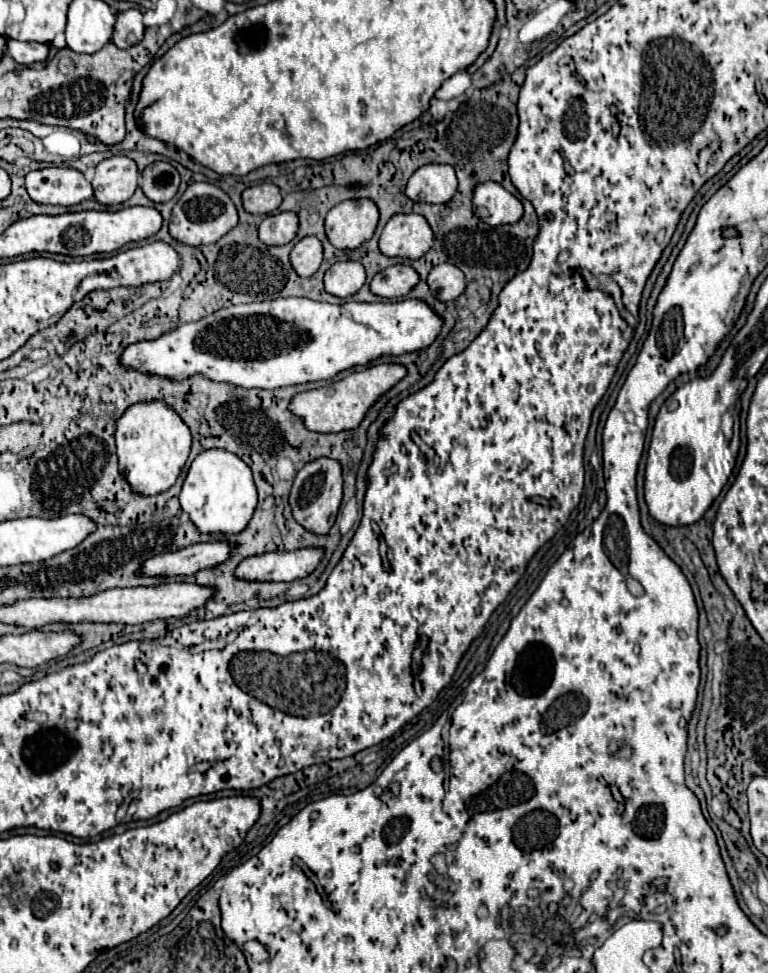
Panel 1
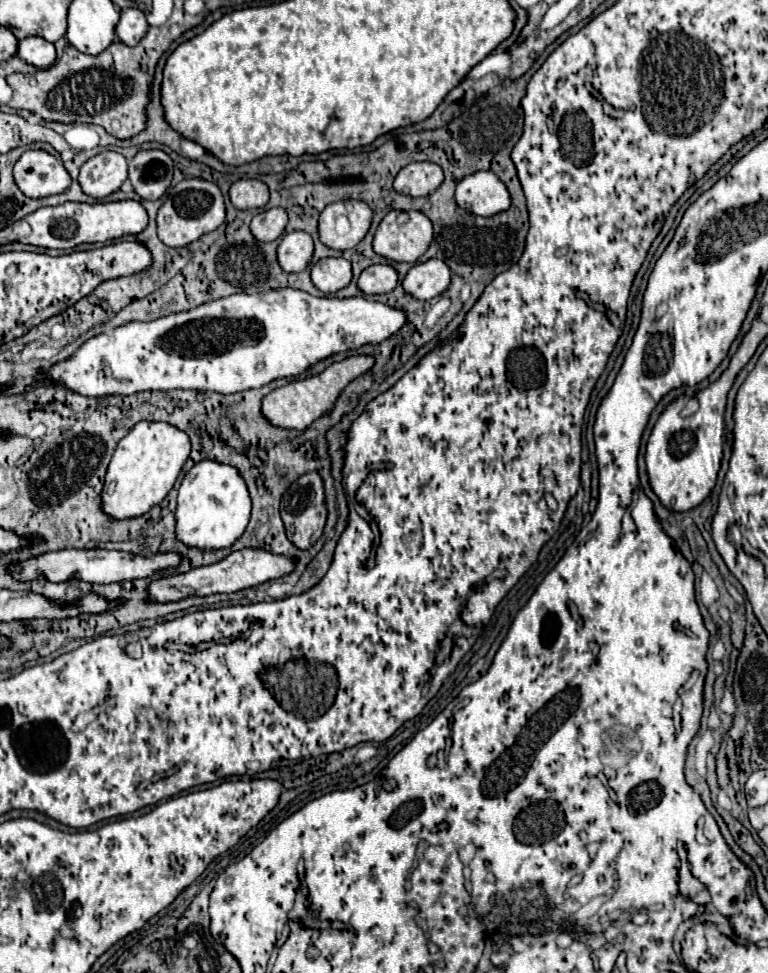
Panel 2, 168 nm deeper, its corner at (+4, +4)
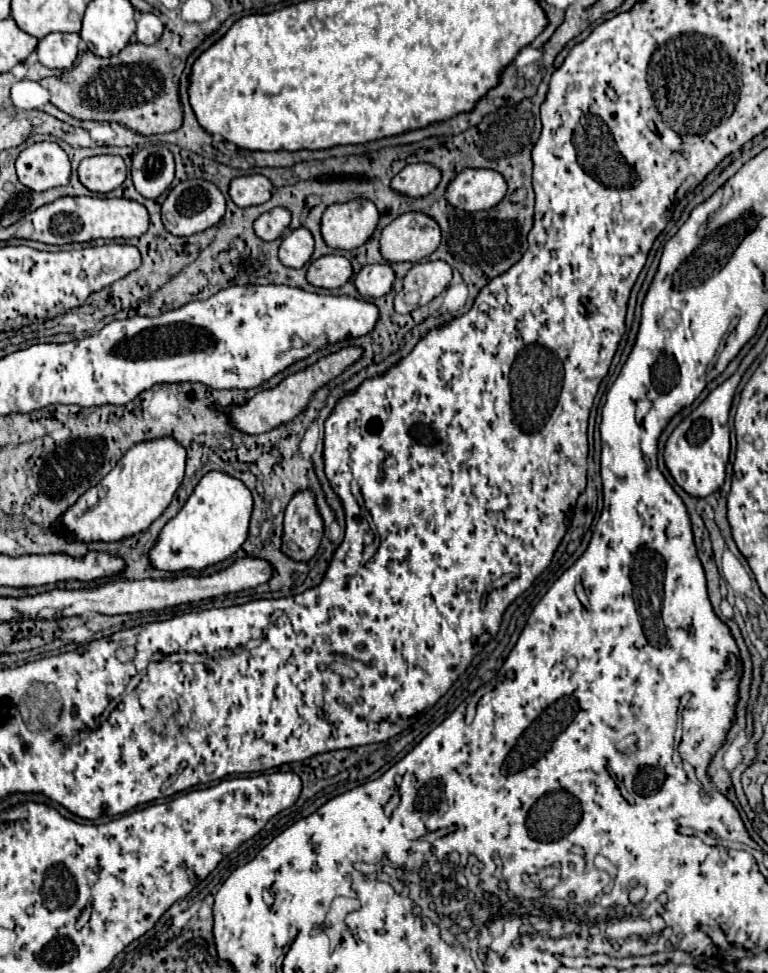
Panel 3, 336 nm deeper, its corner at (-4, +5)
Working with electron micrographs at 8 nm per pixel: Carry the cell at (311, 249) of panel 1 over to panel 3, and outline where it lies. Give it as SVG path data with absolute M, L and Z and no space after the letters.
M304 227L294 229L286 239L282 239L280 261L286 267L292 267L292 269L304 267L310 261L312 253L314 253L314 239L312 239L312 233Z

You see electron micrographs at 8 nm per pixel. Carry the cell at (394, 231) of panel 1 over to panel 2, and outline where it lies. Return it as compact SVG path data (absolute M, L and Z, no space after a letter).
M390 210L374 234L374 252L394 262L416 262L432 242L432 222L418 210Z

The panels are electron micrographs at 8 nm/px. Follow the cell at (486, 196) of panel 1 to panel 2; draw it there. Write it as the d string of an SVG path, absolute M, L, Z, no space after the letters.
M492 172L464 176L456 186L456 204L476 216L494 216L510 208L510 194Z

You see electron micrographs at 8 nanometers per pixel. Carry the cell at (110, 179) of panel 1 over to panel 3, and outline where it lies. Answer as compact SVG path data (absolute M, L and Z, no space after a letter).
M120 155L88 157L78 167L80 183L94 193L108 193L126 179L126 163Z

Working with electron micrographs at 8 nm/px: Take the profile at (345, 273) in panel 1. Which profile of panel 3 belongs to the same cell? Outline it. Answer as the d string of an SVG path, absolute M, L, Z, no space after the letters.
M324 255L310 263L308 269L308 281L314 287L324 289L338 289L346 285L352 277L352 265L342 255Z

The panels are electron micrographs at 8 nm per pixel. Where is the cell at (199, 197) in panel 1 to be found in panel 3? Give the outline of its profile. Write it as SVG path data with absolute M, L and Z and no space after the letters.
M188 179L178 183L162 205L162 223L176 237L190 237L216 225L226 211L226 199L220 189L206 179Z

